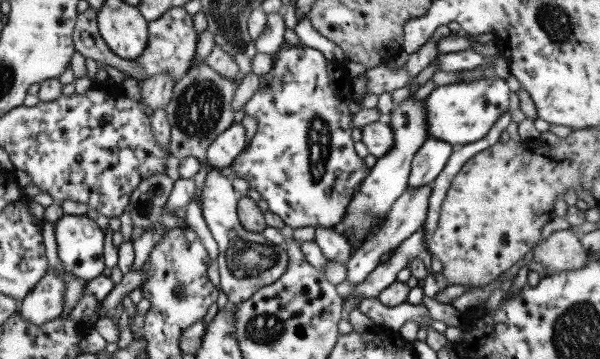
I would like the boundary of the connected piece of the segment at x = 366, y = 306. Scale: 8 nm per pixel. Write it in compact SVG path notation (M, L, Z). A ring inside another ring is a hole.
M362 298L358 309L370 319L372 326L381 326L387 331L398 331L407 321L413 321L419 327L420 324L430 324L429 313L422 304L403 302L395 307L386 307L376 298Z

